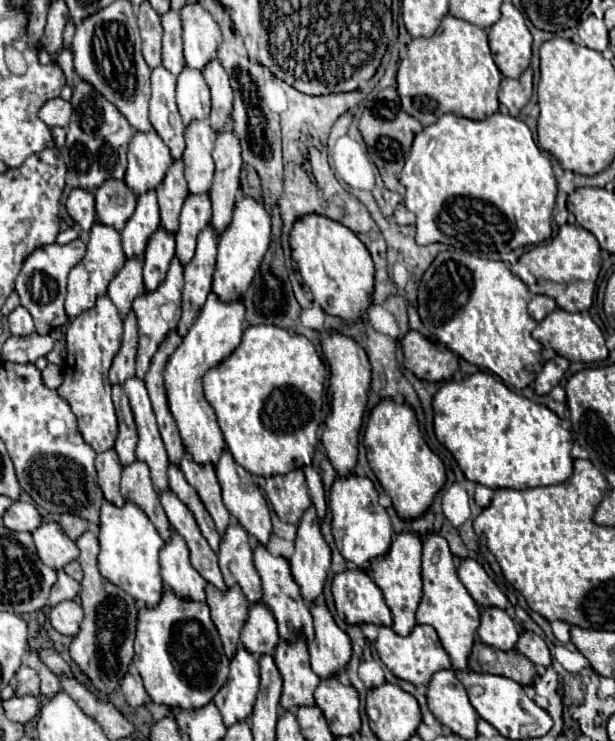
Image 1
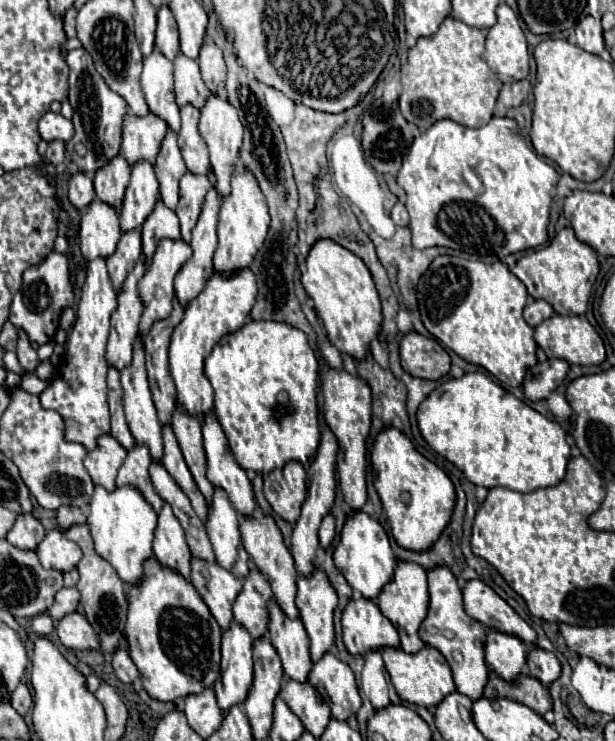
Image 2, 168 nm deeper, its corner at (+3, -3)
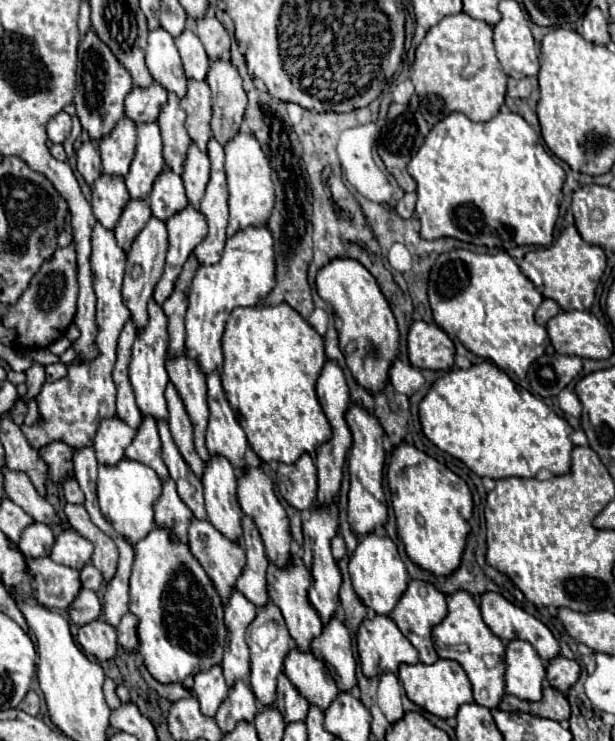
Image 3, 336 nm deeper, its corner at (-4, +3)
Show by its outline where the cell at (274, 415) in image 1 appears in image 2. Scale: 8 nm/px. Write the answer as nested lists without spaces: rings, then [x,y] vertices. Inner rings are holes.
[[[248,321],[242,329],[222,337],[212,349],[206,359],[206,377],[214,387],[214,413],[242,469],[266,475],[274,469],[282,469],[288,461],[300,461],[308,471],[320,443],[320,427],[316,403],[318,361],[308,345],[306,333],[278,321]]]

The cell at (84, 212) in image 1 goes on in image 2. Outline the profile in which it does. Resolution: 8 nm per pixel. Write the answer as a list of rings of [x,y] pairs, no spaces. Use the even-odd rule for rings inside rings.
[[[74,173],[70,177],[70,185],[68,185],[68,199],[74,207],[82,209],[86,205],[90,205],[94,201],[96,193],[94,193],[94,187],[92,187],[92,177],[88,173]]]

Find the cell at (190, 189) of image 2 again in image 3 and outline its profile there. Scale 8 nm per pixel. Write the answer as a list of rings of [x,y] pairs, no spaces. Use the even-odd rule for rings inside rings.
[[[191,143],[185,159],[185,169],[183,169],[183,185],[185,193],[189,199],[189,205],[193,209],[199,209],[199,203],[205,195],[205,187],[209,183],[209,157]]]

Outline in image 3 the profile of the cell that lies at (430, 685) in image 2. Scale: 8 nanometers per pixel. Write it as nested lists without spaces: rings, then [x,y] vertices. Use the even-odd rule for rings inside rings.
[[[437,659],[431,665],[425,665],[425,663],[415,663],[415,665],[401,663],[399,679],[401,679],[403,687],[405,687],[407,697],[413,703],[417,703],[425,711],[429,711],[429,713],[433,713],[437,717],[443,717],[443,719],[455,717],[459,705],[473,701],[471,683],[469,683],[463,667],[457,661],[451,661],[451,659]]]

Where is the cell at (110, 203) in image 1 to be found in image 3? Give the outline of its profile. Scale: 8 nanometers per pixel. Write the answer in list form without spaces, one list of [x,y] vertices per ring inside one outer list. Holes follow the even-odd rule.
[[[127,117],[117,123],[113,135],[99,143],[103,175],[127,175],[137,147],[137,129]]]

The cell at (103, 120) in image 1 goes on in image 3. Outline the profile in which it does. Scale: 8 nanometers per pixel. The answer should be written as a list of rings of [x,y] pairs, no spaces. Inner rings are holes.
[[[89,31],[79,43],[77,93],[73,103],[77,107],[77,115],[81,119],[83,131],[87,131],[87,135],[93,141],[99,143],[101,139],[105,139],[115,129],[115,125],[123,119],[123,101],[131,89],[133,89],[131,75],[117,63],[117,59],[113,59],[109,47],[105,47],[105,43],[101,43],[97,35]]]

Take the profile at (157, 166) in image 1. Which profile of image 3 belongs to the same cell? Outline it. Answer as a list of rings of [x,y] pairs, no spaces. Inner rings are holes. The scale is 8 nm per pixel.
[[[153,83],[145,91],[141,91],[139,87],[133,87],[125,99],[125,115],[135,125],[155,123],[165,103],[167,103],[167,91],[159,83]]]

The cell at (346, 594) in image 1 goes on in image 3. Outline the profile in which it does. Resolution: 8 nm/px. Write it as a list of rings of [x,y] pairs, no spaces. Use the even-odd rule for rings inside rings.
[[[375,615],[375,617],[367,617],[361,621],[359,631],[357,631],[357,651],[361,657],[361,669],[367,677],[379,677],[381,671],[397,673],[401,663],[419,663],[417,649],[399,631],[395,621],[385,615]]]

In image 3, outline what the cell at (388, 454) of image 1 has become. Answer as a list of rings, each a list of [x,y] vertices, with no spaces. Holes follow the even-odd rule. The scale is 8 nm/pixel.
[[[405,441],[391,451],[387,483],[391,491],[391,505],[397,517],[397,535],[405,543],[409,559],[435,575],[453,571],[453,567],[457,567],[461,561],[461,551],[465,549],[469,519],[473,513],[473,499],[467,483],[445,465],[437,463],[423,451],[415,449],[415,445]],[[417,515],[423,517],[423,525],[419,525]]]

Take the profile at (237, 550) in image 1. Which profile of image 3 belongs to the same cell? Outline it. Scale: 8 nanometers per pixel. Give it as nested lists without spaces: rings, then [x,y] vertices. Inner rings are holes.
[[[211,457],[209,463],[205,463],[205,473],[201,483],[205,491],[207,519],[229,541],[239,543],[243,535],[241,529],[243,511],[237,501],[235,469],[225,457]]]

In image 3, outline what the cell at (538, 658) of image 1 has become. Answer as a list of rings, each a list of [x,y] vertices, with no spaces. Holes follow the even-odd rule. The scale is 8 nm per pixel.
[[[557,655],[547,663],[547,681],[551,687],[565,693],[579,679],[579,671],[581,667],[577,665],[577,661]]]

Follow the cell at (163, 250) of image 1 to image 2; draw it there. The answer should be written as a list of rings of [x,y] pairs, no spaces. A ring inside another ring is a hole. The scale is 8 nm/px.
[[[158,199],[152,213],[146,217],[142,225],[142,251],[148,263],[160,239],[178,239],[178,237],[180,237],[180,223],[176,213],[170,207],[162,205],[162,201]]]

